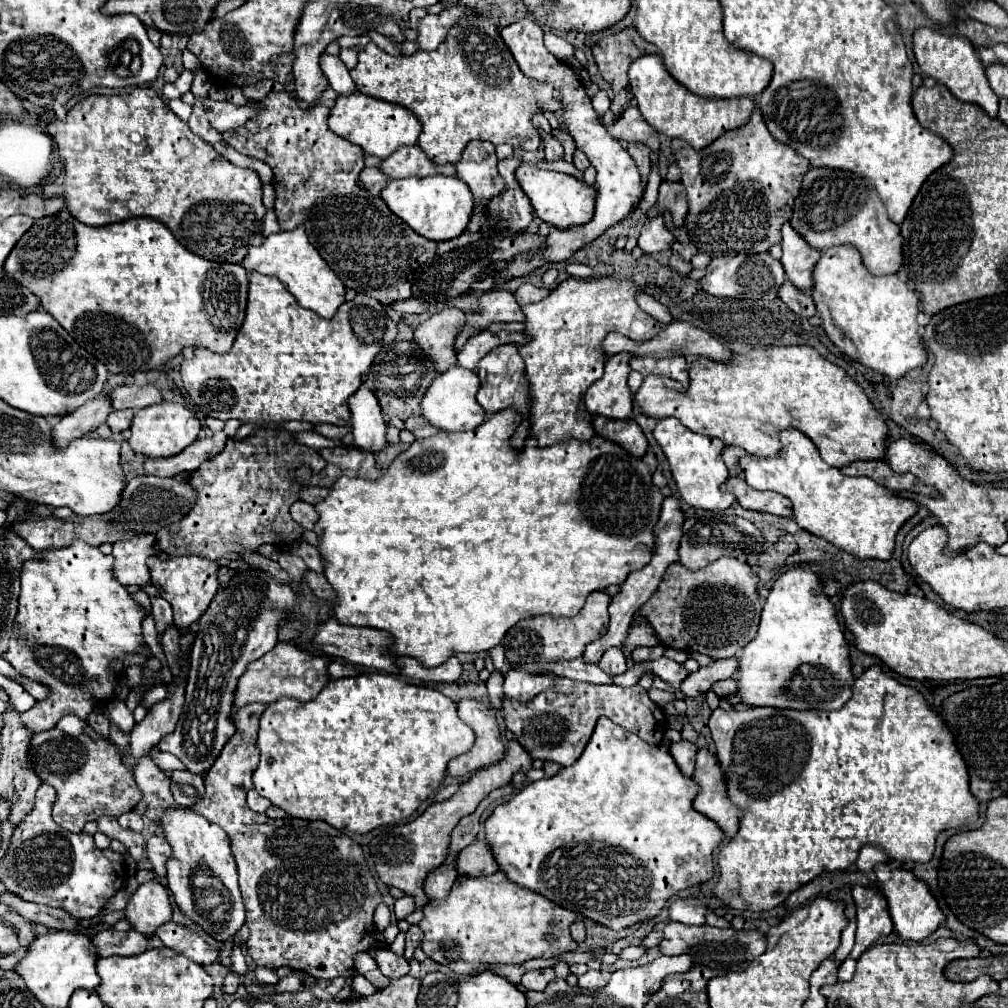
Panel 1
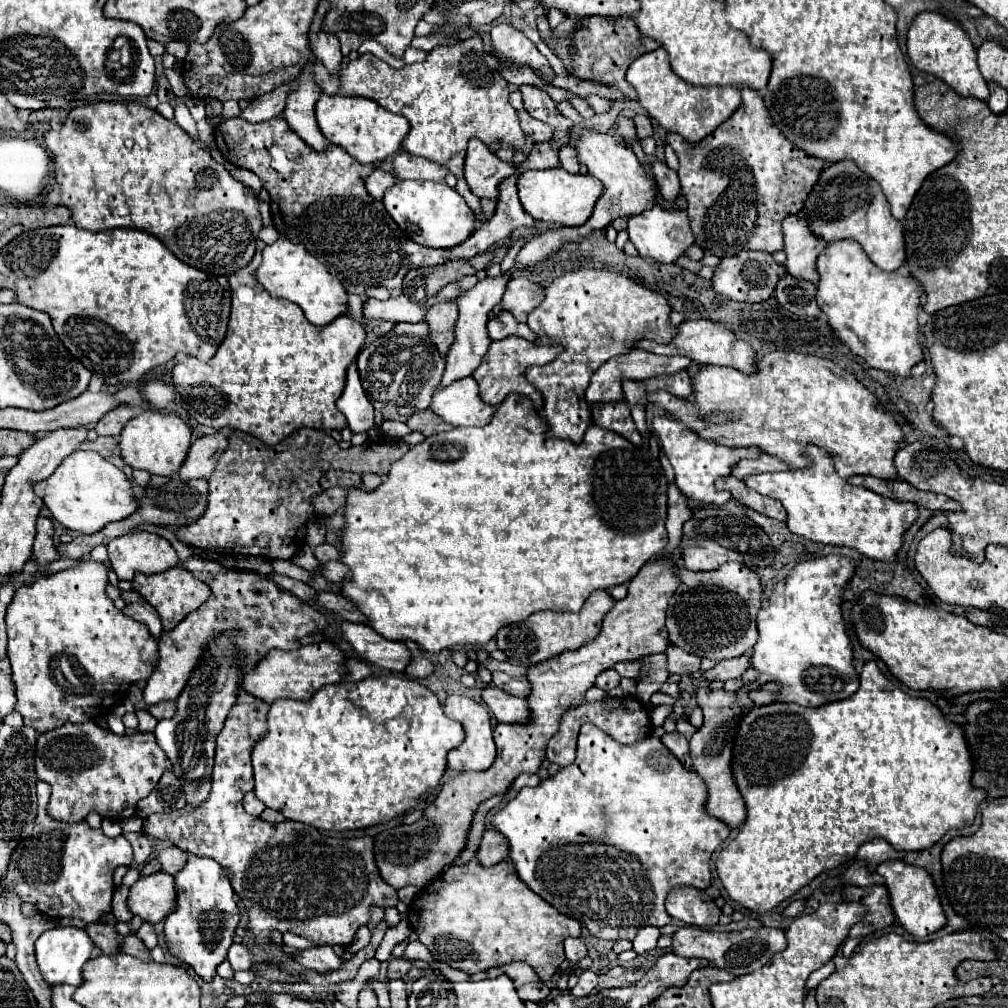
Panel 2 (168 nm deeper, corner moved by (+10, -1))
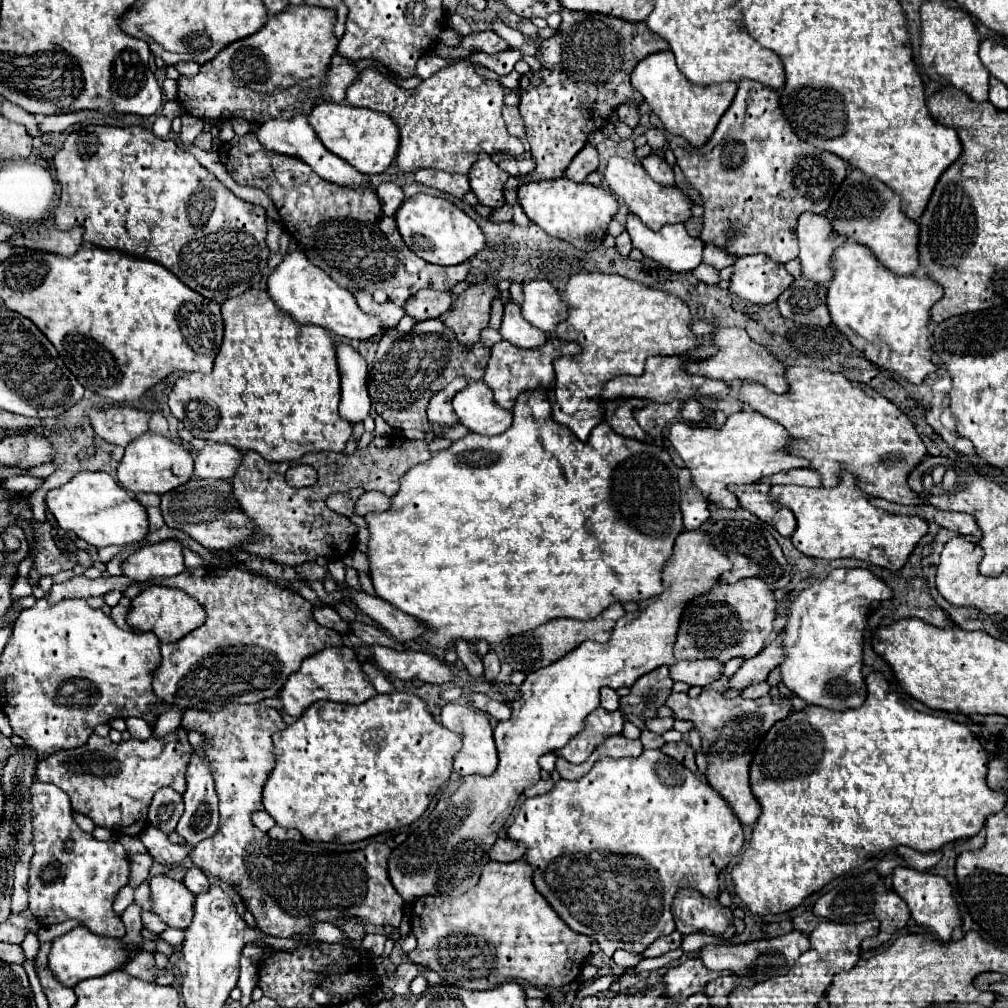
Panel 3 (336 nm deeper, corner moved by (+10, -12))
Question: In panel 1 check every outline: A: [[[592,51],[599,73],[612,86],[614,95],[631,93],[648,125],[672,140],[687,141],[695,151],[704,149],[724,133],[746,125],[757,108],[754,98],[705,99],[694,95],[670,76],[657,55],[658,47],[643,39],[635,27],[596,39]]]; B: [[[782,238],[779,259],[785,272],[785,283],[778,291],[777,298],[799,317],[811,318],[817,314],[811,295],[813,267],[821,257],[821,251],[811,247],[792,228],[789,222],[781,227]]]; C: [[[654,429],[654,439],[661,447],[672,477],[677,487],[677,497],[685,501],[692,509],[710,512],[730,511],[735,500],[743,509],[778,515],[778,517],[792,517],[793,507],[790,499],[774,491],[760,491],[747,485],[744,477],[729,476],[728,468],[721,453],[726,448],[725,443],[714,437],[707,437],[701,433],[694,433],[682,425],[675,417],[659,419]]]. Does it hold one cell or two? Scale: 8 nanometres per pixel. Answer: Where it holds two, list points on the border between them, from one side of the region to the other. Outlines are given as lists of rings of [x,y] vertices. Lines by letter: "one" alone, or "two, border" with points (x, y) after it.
A: two, border (656, 54), (648, 53), (639, 56), (628, 67), (627, 79), (630, 92)
B: two, border (785, 280), (788, 280), (803, 291), (809, 291)
C: two, border (729, 476), (718, 486), (723, 491), (729, 492), (735, 499)

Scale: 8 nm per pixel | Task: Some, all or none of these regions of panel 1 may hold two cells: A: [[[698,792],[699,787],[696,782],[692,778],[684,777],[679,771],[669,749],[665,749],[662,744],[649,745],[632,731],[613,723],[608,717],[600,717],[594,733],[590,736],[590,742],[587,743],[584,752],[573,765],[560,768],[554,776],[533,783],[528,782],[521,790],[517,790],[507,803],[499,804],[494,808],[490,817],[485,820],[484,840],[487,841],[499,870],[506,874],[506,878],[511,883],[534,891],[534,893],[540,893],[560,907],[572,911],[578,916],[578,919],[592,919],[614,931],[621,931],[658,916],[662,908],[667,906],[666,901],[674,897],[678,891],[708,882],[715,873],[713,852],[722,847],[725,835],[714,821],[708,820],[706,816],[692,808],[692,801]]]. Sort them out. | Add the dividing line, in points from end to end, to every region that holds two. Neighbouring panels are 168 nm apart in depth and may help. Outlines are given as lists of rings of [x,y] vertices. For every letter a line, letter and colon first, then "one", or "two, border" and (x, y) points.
A: one

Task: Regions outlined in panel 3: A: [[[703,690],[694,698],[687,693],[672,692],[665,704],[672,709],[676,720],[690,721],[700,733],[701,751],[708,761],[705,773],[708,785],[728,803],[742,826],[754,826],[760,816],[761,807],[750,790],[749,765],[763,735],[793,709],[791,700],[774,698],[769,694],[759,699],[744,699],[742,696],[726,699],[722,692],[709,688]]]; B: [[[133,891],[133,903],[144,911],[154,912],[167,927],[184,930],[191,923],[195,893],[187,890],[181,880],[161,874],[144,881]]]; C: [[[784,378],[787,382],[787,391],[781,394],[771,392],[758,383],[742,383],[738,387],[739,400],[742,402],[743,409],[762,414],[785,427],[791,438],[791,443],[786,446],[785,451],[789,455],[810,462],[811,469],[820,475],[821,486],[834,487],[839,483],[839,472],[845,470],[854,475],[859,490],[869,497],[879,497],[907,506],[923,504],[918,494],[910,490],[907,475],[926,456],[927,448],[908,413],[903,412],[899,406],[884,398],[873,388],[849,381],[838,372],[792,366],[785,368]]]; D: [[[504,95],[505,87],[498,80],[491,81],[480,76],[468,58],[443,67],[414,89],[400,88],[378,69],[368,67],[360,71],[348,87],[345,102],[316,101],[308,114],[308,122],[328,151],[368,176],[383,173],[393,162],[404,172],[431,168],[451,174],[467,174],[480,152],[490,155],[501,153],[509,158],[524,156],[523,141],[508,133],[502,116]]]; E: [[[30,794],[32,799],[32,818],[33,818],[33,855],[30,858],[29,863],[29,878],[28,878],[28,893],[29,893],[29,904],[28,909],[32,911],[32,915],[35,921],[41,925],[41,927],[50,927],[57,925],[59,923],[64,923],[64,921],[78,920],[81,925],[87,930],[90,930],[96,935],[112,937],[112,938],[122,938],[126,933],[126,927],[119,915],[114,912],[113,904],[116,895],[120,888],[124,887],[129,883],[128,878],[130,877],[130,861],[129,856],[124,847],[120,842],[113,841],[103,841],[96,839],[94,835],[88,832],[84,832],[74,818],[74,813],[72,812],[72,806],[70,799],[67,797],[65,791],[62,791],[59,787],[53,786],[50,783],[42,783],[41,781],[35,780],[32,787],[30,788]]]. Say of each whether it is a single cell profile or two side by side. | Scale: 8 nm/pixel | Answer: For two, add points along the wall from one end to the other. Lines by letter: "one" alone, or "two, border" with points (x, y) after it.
A: one
B: two, border (149, 880), (149, 895), (151, 910)
C: one
D: two, border (345, 102), (354, 106), (374, 108), (387, 114), (395, 123), (399, 130), (395, 161)
E: one

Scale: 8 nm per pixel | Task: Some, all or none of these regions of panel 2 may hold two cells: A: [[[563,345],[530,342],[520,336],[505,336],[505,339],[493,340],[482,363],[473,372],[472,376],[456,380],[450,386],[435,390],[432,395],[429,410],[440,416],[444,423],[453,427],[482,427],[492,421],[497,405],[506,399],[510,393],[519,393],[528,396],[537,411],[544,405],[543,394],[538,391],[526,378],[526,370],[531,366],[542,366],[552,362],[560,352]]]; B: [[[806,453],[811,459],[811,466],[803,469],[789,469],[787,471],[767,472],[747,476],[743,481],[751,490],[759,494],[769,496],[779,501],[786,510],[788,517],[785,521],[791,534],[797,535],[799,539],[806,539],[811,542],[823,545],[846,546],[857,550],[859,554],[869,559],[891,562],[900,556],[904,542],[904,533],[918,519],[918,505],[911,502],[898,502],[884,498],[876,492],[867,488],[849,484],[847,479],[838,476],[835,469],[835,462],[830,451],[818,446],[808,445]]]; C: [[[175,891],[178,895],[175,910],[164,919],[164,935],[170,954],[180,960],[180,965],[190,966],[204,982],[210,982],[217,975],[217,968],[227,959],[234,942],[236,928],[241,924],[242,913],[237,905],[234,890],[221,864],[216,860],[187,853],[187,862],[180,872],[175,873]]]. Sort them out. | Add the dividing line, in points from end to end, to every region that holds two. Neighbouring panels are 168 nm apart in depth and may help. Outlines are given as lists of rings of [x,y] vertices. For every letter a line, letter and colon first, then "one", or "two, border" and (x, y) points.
A: two, border (472, 375), (478, 384), (481, 398), (487, 404), (490, 403), (496, 407)
B: one
C: one

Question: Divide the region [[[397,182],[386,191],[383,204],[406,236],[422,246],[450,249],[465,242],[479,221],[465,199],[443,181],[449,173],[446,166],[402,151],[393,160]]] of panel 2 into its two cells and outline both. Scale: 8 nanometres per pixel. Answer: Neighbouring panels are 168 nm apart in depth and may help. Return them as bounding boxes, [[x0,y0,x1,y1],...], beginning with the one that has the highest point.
[[393,151,449,182],[383,179,479,249]]

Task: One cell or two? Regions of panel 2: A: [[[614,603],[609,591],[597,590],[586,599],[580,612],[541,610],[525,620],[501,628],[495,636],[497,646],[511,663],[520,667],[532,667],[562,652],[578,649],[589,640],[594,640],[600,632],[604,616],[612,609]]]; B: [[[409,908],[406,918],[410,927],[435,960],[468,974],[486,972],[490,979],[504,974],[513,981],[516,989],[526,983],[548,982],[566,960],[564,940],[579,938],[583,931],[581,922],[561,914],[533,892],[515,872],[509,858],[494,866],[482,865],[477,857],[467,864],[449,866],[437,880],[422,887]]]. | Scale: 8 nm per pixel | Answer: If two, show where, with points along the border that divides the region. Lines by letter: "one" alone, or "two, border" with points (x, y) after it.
A: one
B: two, border (485, 971), (496, 965), (500, 966), (511, 961), (524, 961), (540, 980)

